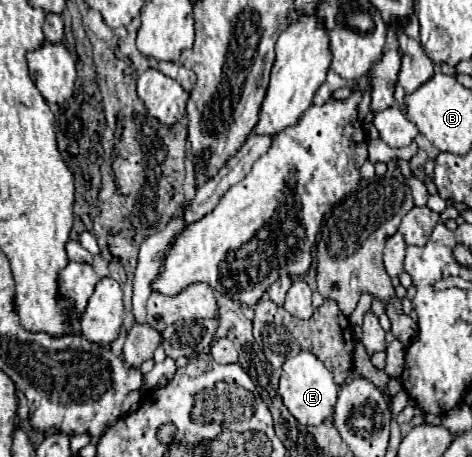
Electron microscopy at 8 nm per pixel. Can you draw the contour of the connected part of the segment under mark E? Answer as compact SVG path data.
M300 352L292 358L288 358L282 364L282 376L280 376L280 388L278 394L282 396L284 406L290 410L290 414L306 426L318 426L326 418L332 416L338 386L332 380L330 370L312 354L312 352Z

